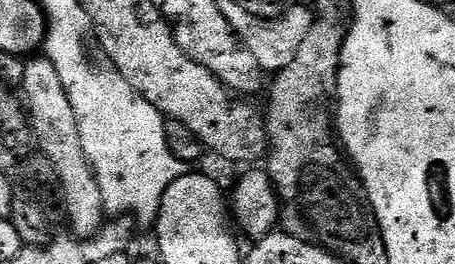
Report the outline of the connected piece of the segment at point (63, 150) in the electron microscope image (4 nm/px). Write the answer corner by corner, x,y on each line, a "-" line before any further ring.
32,57
25,63
28,64
24,67
24,76
20,83
24,86
22,99
26,104
31,134
35,142
37,139
44,146
41,147
43,154
52,160
57,169
57,176
60,178
58,191
60,195
64,194
64,207
68,210
69,221
72,222
71,234
76,237
91,236
105,218
105,205
98,189
98,181
92,176
92,166
82,149
74,111
70,109
66,89
62,89
62,77
58,77
54,65
47,57

